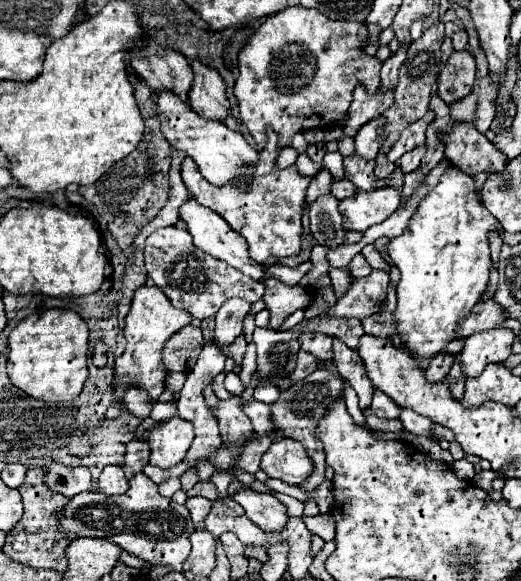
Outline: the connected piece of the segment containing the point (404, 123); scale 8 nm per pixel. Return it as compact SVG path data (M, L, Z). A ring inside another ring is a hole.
M437 22L431 28L427 28L423 32L423 36L419 40L415 40L409 50L407 50L407 58L399 70L399 84L395 88L395 104L383 114L389 120L389 126L385 128L389 134L391 132L403 132L409 124L421 120L427 112L429 100L431 100L431 90L433 90L433 82L437 78L439 72L439 62L441 62L441 42L445 38L443 32L443 24Z

